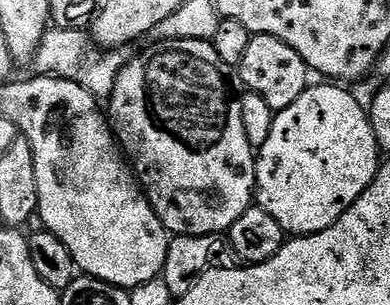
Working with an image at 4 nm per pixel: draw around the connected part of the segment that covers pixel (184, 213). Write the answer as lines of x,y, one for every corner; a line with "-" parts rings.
164,40
155,42
152,48
144,50
140,56
135,56
126,65
119,69
119,77
115,79
115,85
109,97
109,123
115,139
126,159
129,167
135,173
140,188
147,196
147,201
153,206
157,218
167,228
172,237
177,236
214,236
226,233
245,214
245,210
253,207
255,194
255,162
257,159
256,149
251,147
249,138
245,138
245,122
241,122
241,88
237,83
236,73
232,65
221,62
214,43
205,40

